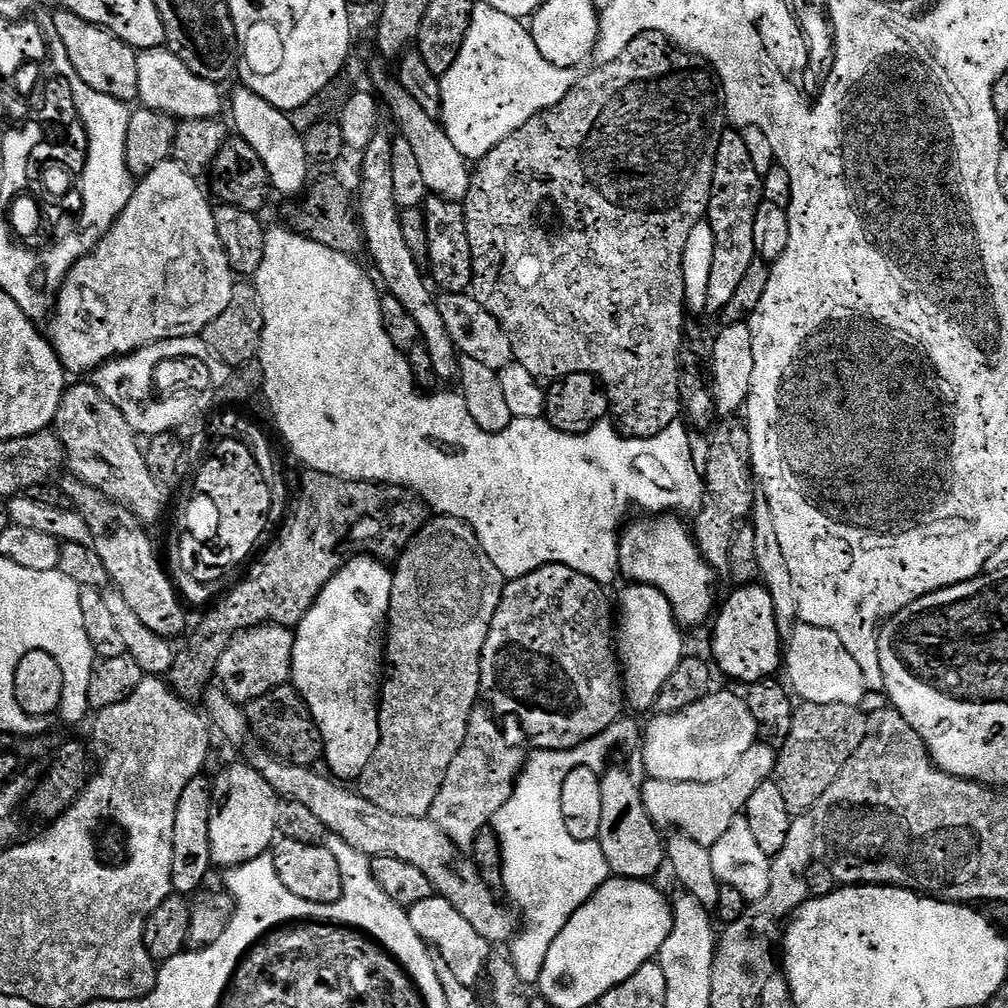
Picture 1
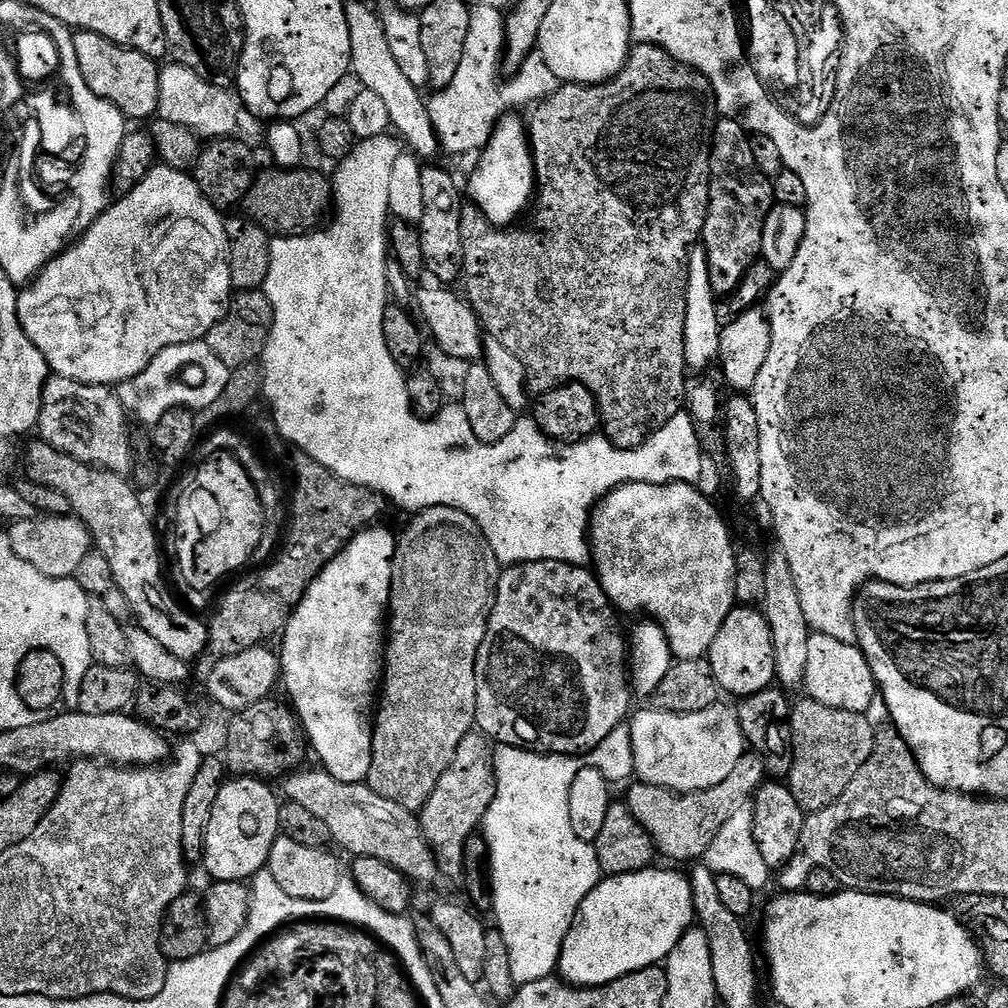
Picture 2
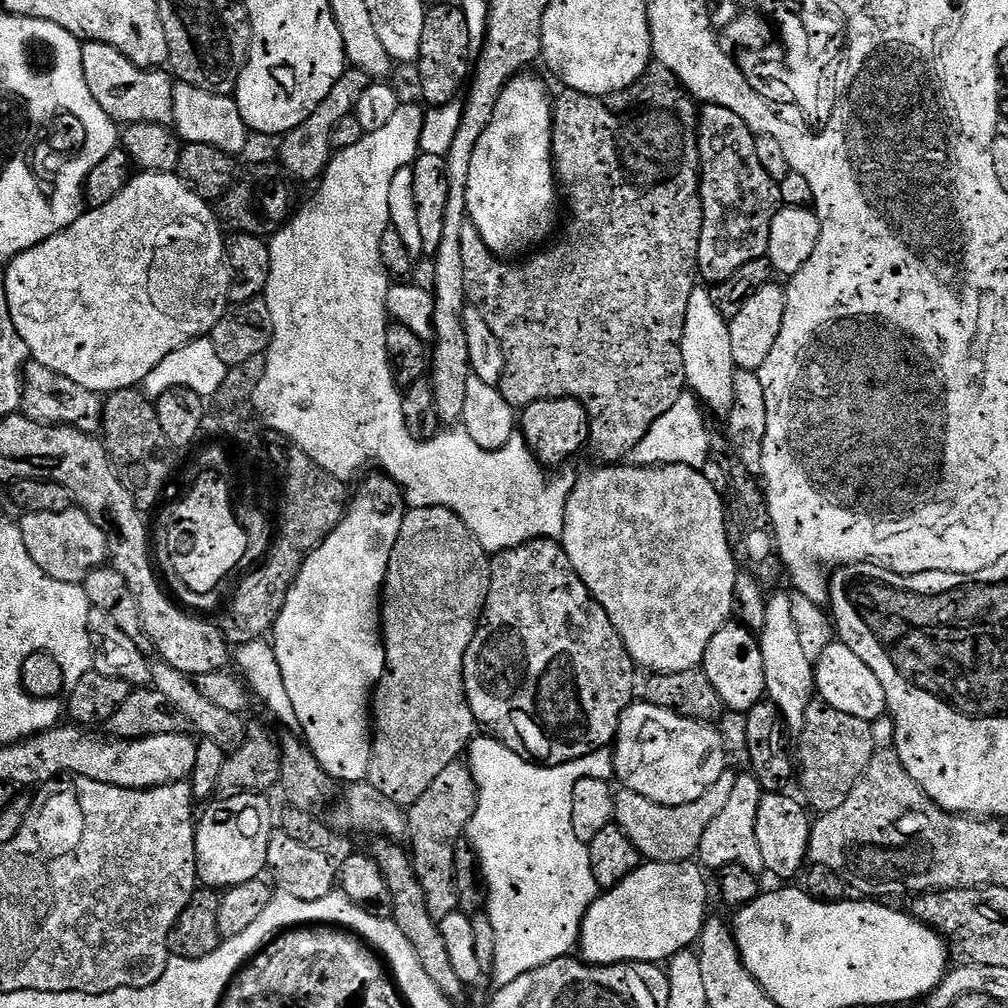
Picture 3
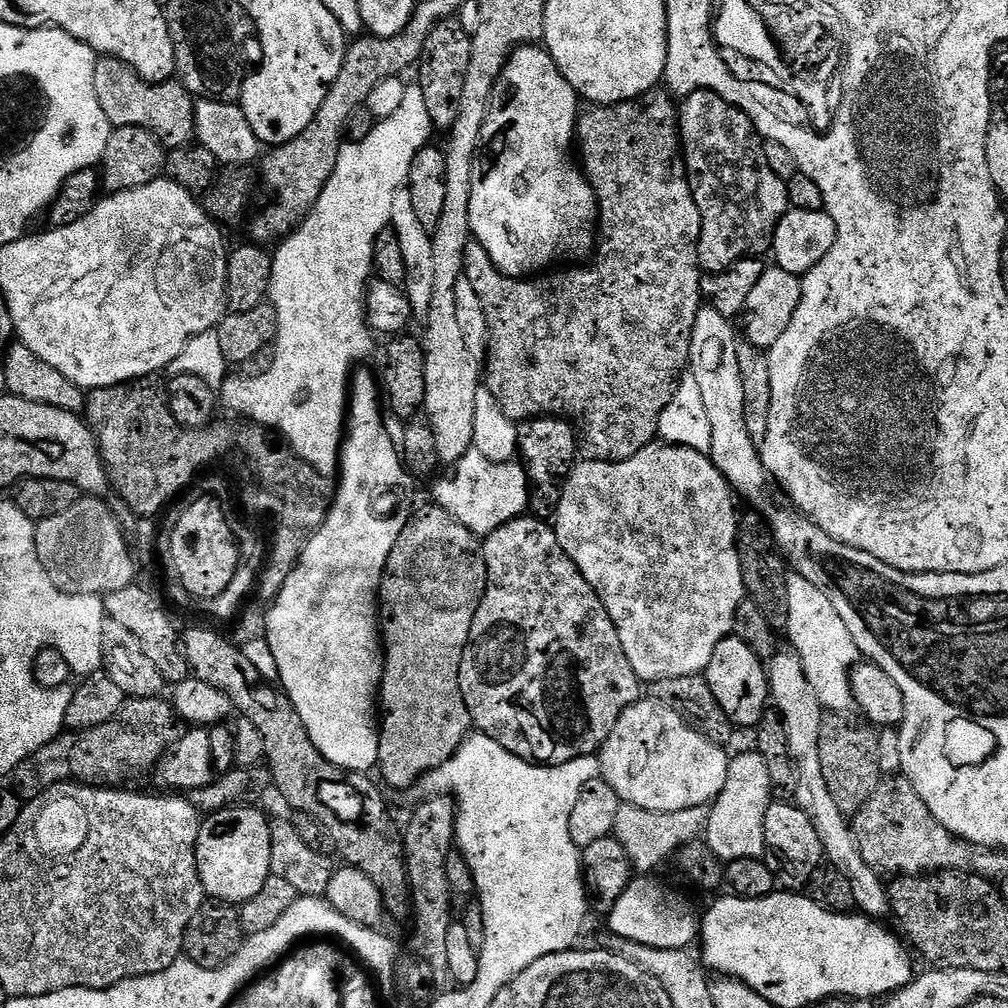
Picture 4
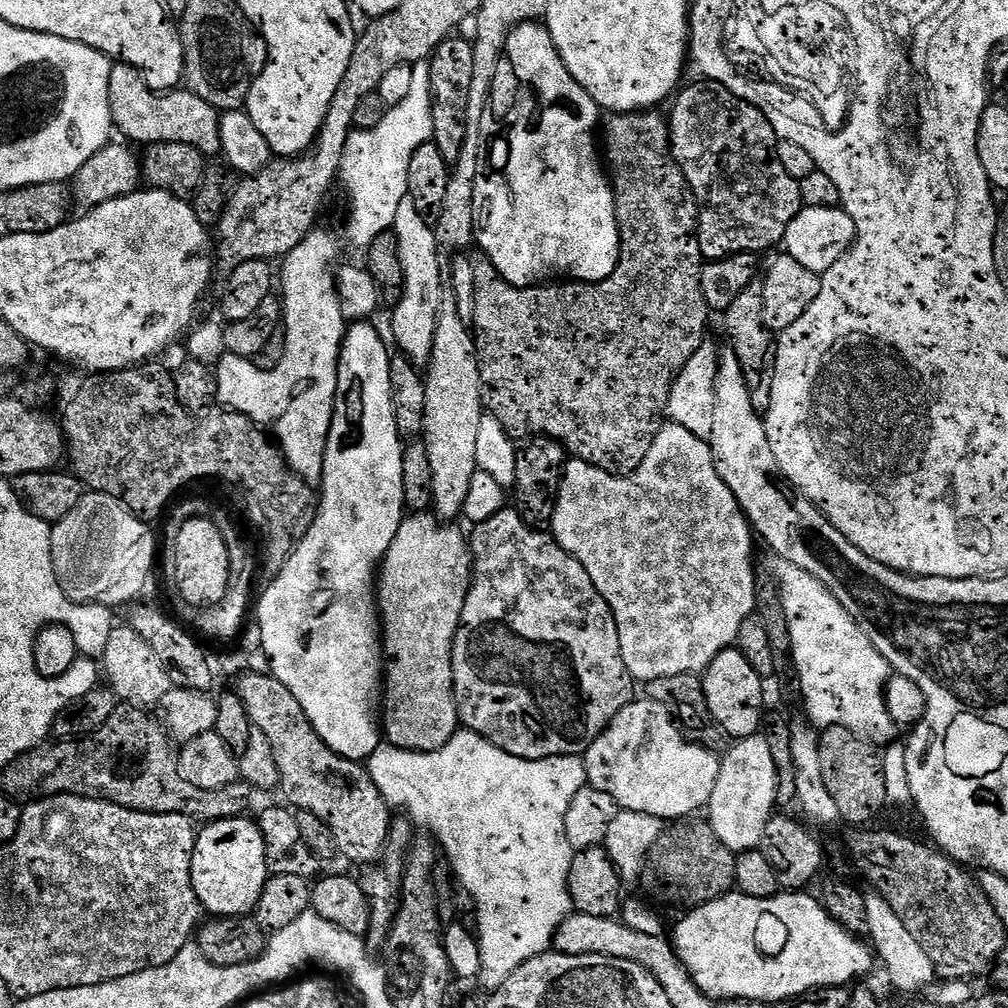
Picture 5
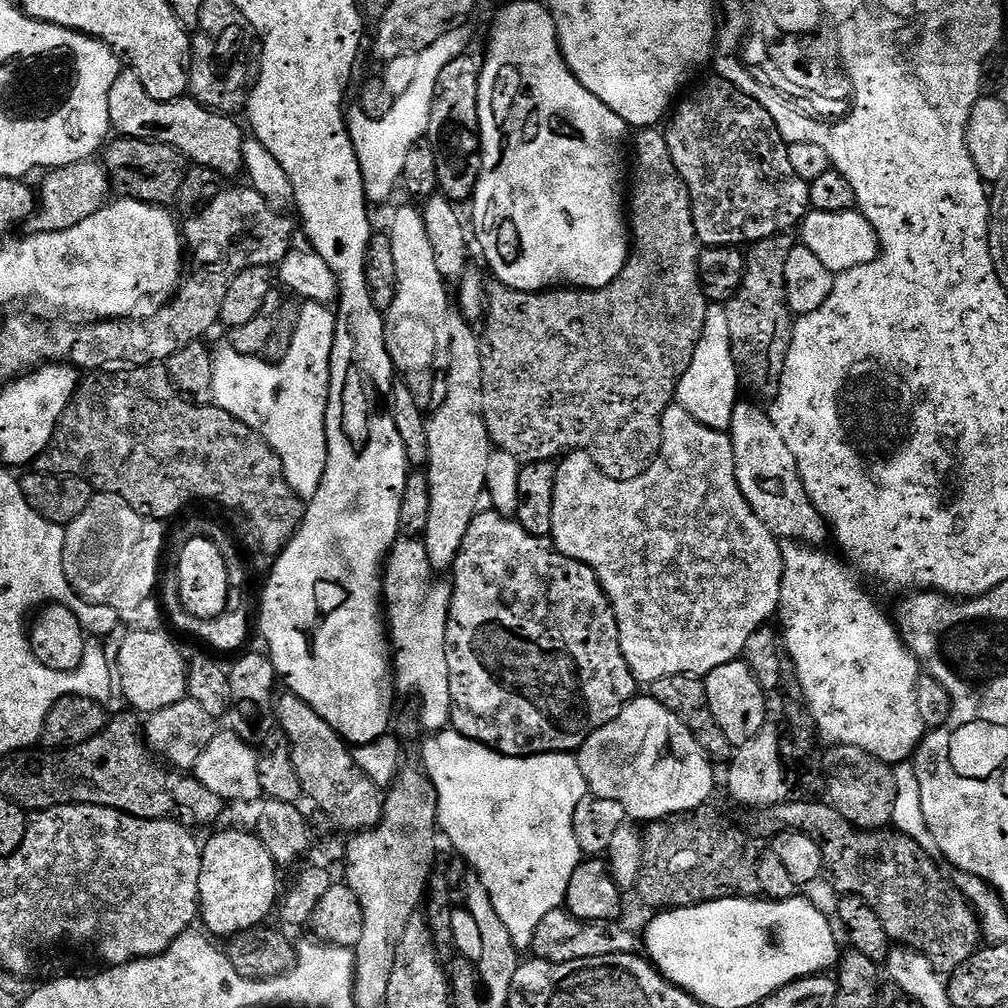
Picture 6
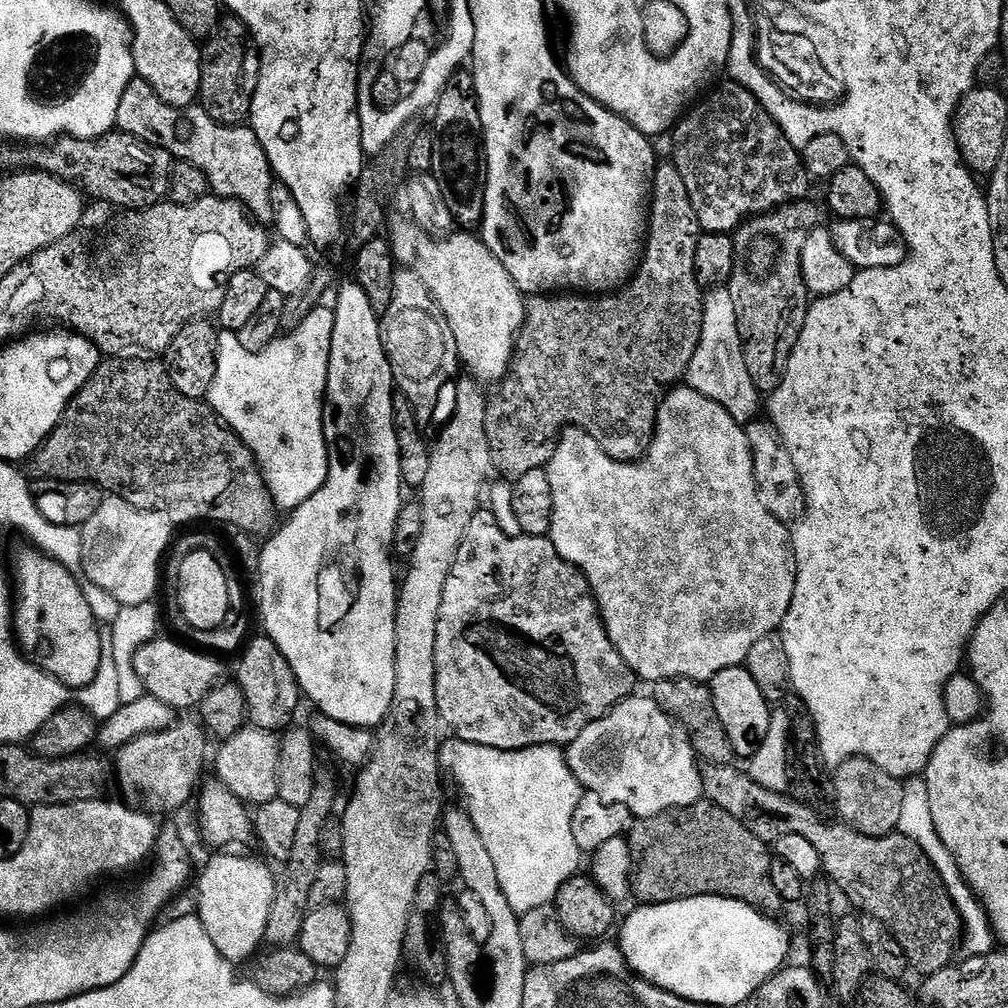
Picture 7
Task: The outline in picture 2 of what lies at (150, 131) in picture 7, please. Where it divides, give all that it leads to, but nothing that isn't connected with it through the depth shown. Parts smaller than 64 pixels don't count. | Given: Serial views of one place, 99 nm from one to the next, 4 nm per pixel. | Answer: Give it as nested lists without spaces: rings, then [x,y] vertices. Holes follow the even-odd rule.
[[[77,31],[73,35],[74,54],[78,54],[78,66],[86,86],[103,100],[109,100],[129,121],[151,121],[158,112],[158,78],[160,68],[157,61],[133,48],[123,48],[121,44],[102,38],[102,34]]]

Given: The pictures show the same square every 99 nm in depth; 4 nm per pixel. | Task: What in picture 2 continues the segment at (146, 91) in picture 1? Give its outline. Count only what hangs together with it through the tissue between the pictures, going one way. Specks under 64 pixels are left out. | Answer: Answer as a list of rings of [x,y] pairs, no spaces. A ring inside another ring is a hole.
[[[168,62],[160,68],[158,78],[158,116],[166,122],[178,122],[178,126],[186,126],[194,135],[205,141],[228,138],[240,124],[242,104],[231,91],[222,86],[214,86],[206,82],[206,78],[198,78],[194,70],[175,62]]]

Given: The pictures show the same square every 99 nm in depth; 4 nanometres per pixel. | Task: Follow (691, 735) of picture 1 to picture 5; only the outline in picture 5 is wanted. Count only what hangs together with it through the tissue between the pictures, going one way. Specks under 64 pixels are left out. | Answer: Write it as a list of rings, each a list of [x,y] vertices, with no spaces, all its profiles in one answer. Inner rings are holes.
[[[647,698],[633,699],[625,706],[608,724],[608,729],[583,753],[582,759],[588,775],[587,783],[591,787],[602,790],[602,794],[610,794],[621,809],[657,816],[665,822],[676,822],[699,813],[696,811],[699,808],[701,811],[710,794],[714,794],[714,782],[720,769],[717,753],[689,740],[680,725],[673,721],[666,706]]]

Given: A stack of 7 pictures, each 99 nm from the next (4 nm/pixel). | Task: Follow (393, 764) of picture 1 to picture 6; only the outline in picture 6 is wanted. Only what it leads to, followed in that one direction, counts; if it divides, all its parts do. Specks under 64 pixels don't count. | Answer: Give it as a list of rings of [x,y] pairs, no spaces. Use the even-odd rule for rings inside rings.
[[[401,535],[392,545],[384,561],[384,598],[386,627],[390,633],[390,648],[394,653],[394,684],[404,692],[413,692],[420,703],[420,724],[425,733],[443,732],[452,723],[450,702],[450,668],[446,662],[446,626],[452,601],[452,589],[436,580],[437,569],[432,567],[423,539]]]

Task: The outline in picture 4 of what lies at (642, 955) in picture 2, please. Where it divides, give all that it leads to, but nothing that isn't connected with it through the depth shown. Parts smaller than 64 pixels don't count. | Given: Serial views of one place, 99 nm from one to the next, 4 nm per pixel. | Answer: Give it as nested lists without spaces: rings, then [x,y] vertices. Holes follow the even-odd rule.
[[[636,878],[630,886],[626,886],[622,898],[618,898],[618,902],[606,916],[609,926],[612,927],[609,928],[611,935],[621,936],[630,942],[638,942],[642,946],[654,946],[658,950],[688,948],[691,940],[697,939],[702,923],[701,917],[698,912],[696,916],[695,906],[682,893],[675,892],[670,885],[663,884],[660,880],[652,879],[656,878]]]

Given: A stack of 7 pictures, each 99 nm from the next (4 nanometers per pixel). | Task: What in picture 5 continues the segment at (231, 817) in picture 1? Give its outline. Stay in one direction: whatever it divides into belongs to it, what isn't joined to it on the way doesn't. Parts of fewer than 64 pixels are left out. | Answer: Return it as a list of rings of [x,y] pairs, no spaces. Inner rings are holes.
[[[243,815],[215,820],[212,824],[204,824],[196,833],[192,885],[201,909],[209,917],[251,917],[268,881],[270,873],[260,826],[255,819],[248,819],[247,815]]]

